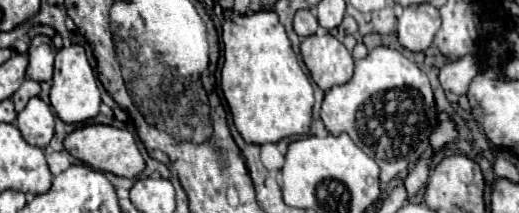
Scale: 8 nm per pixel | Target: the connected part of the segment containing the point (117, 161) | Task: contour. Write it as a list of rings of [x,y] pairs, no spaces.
[[[91,124],[91,126],[83,126],[77,128],[75,132],[71,132],[65,138],[65,150],[81,160],[83,164],[101,170],[101,172],[109,172],[115,176],[123,176],[123,178],[137,178],[143,170],[145,170],[145,160],[135,144],[135,138],[129,130],[119,130],[113,126],[103,126],[103,124]]]

